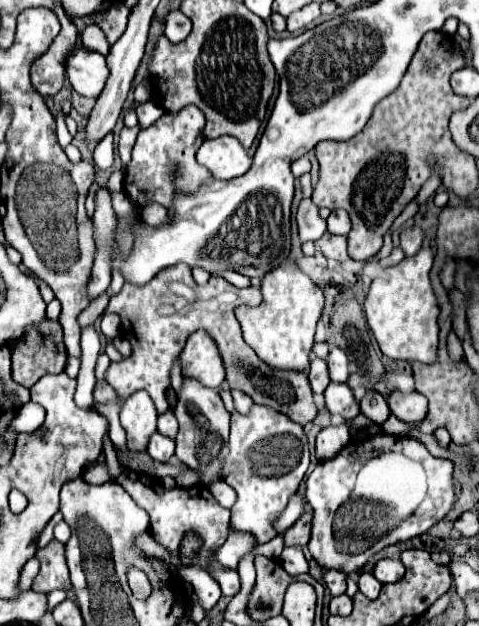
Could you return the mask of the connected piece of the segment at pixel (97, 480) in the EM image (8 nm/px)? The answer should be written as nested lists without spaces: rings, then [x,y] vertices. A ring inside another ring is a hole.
[[[96,462],[94,466],[90,466],[84,474],[82,474],[82,478],[86,480],[86,482],[90,482],[90,484],[106,484],[106,482],[116,482],[116,478],[112,478],[110,476],[110,472],[108,472],[108,466],[106,466],[106,462]]]

